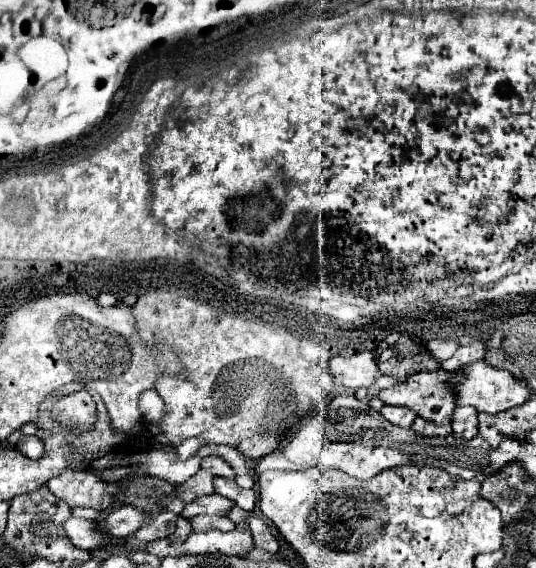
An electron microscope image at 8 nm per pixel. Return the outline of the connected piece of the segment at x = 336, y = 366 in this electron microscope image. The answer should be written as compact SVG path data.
M362 351L354 357L332 357L330 359L330 373L334 381L344 389L354 393L360 387L370 387L376 379L378 363L374 351Z

